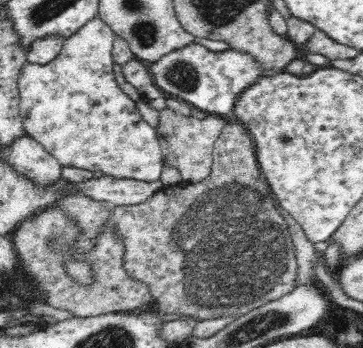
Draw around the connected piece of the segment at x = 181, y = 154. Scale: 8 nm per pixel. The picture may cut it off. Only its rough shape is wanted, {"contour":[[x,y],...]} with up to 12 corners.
{"contour":[[159,111],[164,163],[203,181],[225,117]]}

